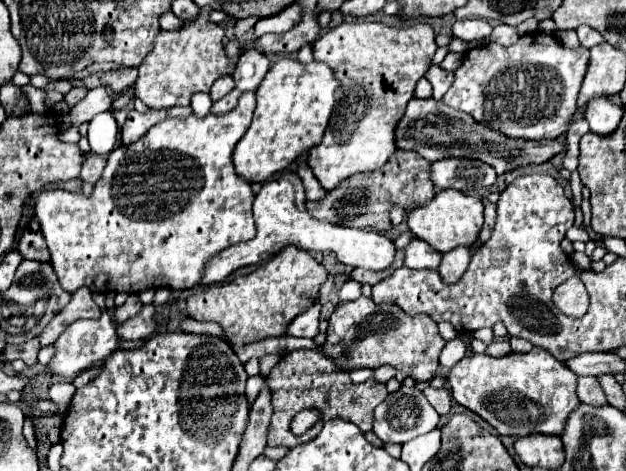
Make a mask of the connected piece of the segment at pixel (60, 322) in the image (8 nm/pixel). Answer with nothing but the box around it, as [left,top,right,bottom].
[38,287,102,345]

